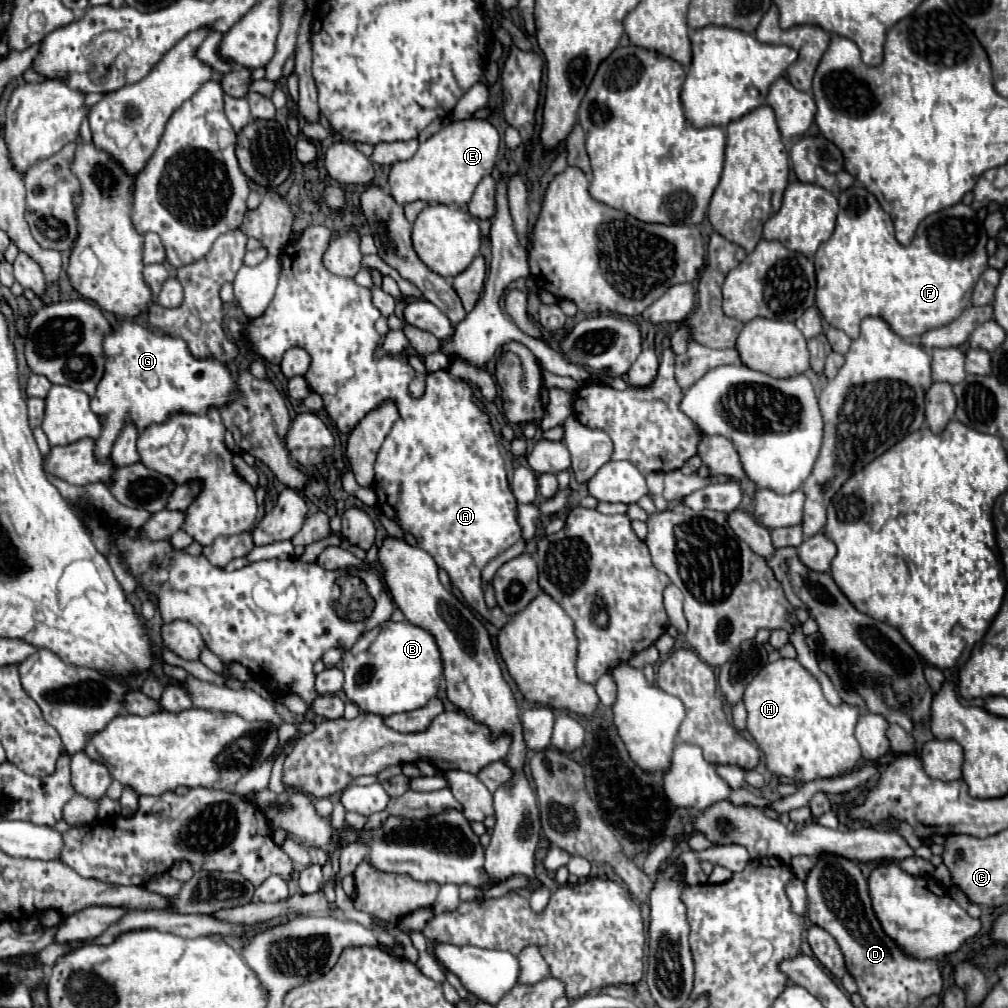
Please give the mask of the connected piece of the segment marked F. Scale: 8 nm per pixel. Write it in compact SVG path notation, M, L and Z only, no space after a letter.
M852 185L850 189L842 191L838 201L840 211L836 229L814 255L818 275L816 307L832 327L842 329L850 339L856 339L860 333L860 321L864 317L882 317L890 323L890 327L894 327L894 331L898 331L898 335L914 339L928 329L952 323L970 305L972 289L980 273L988 267L988 235L970 205L956 203L938 213L932 213L920 223L914 241L904 247L894 237L894 225L888 213L882 211L876 197L862 185Z

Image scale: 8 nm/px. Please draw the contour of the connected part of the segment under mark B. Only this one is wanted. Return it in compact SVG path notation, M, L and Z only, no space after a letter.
M386 621L376 631L364 633L342 657L344 693L364 713L394 715L424 707L436 697L442 679L442 657L430 631L408 621Z

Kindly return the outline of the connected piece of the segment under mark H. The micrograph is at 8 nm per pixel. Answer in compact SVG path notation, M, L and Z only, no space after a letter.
M778 659L762 667L762 671L754 677L754 681L744 691L744 705L748 711L748 731L762 749L766 757L766 767L782 777L798 779L802 783L826 777L838 777L856 767L860 763L860 745L854 737L854 727L860 717L860 707L856 705L832 705L822 693L816 677L800 665L798 659Z

